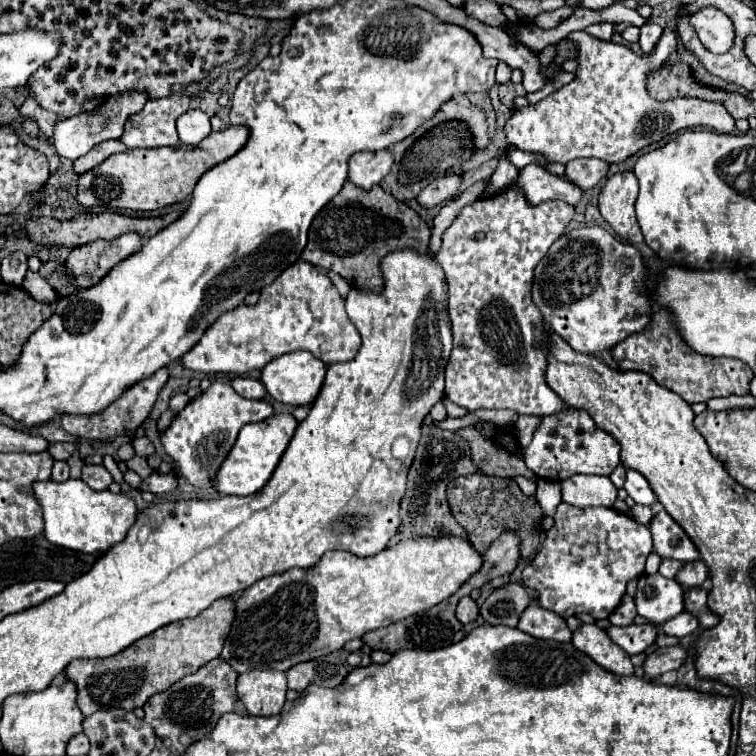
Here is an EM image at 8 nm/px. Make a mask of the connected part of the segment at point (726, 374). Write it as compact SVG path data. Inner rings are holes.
M660 308L652 314L650 324L636 332L634 336L628 336L626 340L620 340L612 348L612 356L618 362L620 370L640 370L646 374L652 374L656 382L676 392L680 398L684 398L688 404L694 402L706 402L716 396L730 396L748 394L748 384L754 378L750 368L734 358L714 358L694 352L674 330L668 310Z

